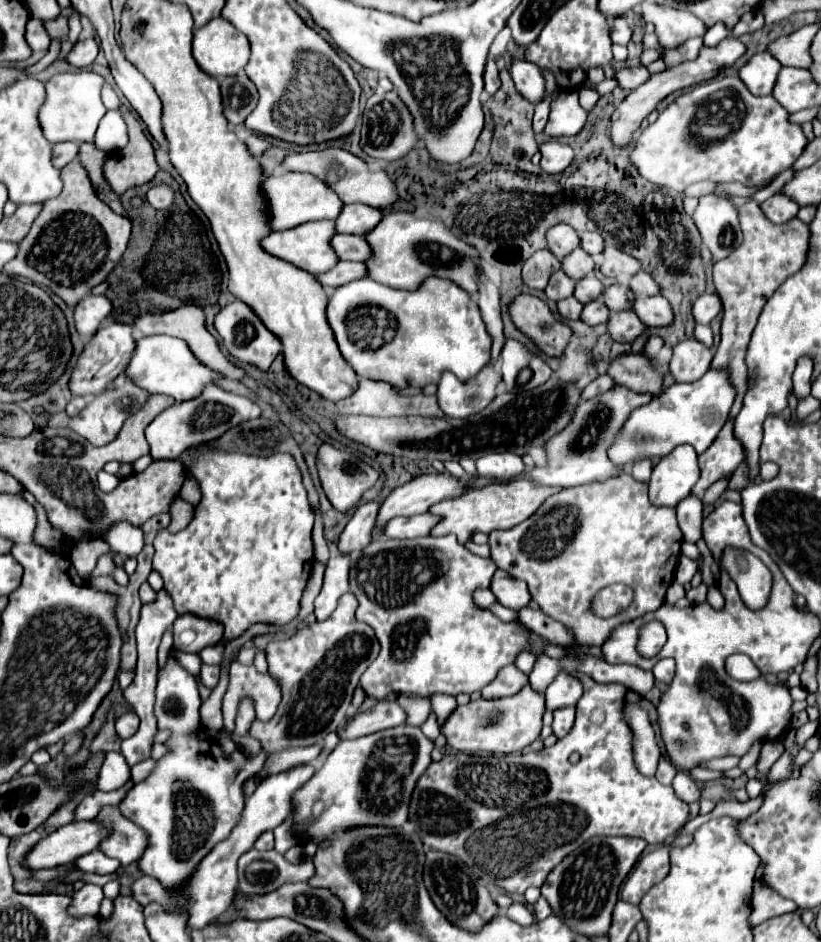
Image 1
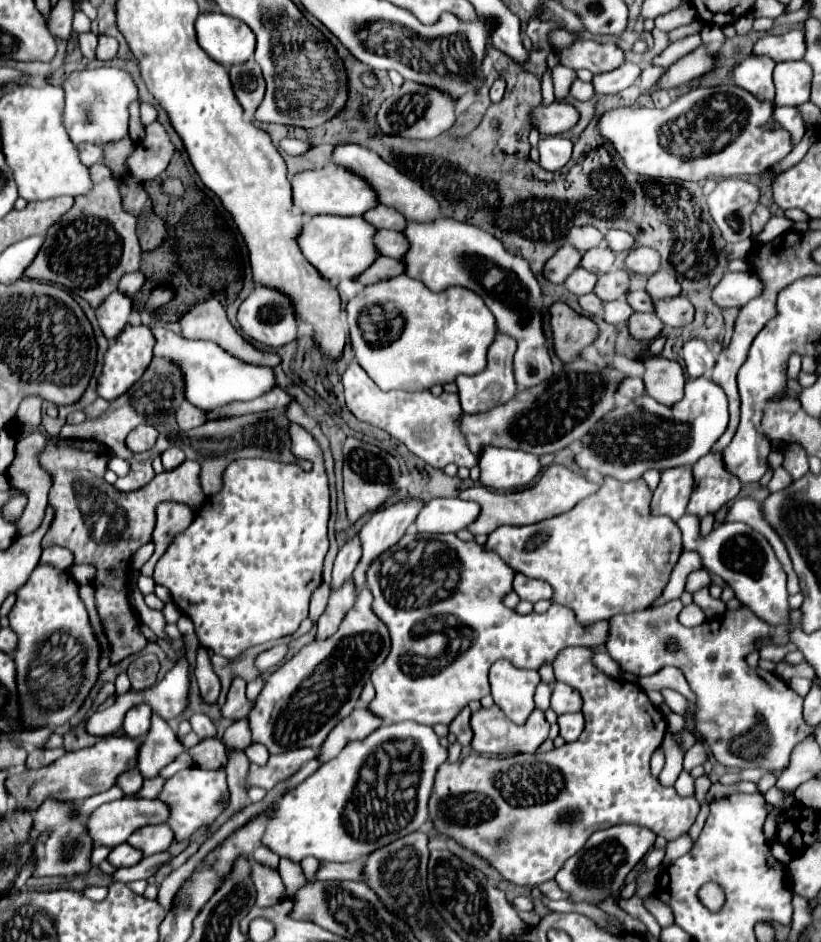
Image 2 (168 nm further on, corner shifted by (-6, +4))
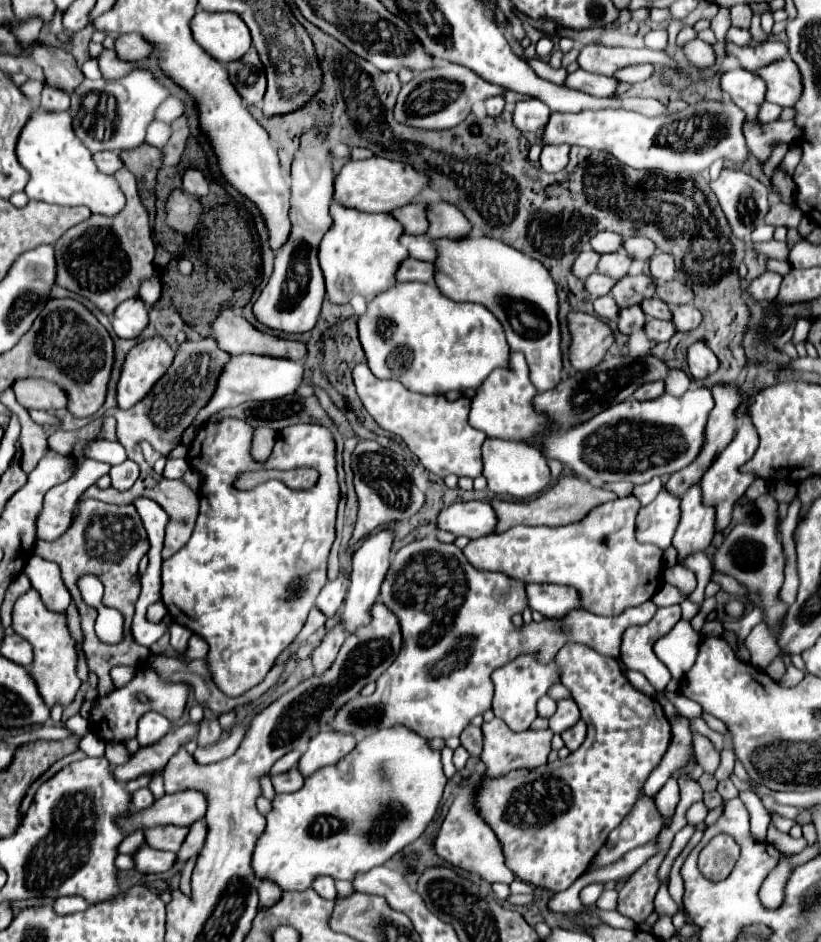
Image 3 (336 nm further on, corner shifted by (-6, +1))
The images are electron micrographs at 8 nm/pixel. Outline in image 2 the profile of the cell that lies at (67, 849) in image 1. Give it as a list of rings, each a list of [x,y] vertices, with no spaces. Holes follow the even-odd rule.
[[[123,797],[119,801],[111,801],[111,803],[105,803],[101,807],[97,807],[89,821],[87,821],[87,827],[89,827],[89,833],[93,835],[93,841],[95,845],[107,845],[107,847],[117,847],[121,843],[125,843],[129,839],[129,835],[145,825],[161,825],[161,823],[167,823],[171,811],[169,811],[169,805],[163,803],[161,799],[131,799],[131,797]]]

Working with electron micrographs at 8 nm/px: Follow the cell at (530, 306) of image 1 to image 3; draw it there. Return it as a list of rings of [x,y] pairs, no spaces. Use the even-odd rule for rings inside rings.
[[[569,312],[567,328],[571,334],[569,346],[571,366],[581,372],[595,368],[613,344],[611,328],[601,318],[585,312]]]

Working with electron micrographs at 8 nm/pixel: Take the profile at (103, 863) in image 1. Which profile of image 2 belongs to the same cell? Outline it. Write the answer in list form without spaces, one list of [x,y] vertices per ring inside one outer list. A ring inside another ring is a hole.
[[[121,843],[111,851],[111,855],[107,859],[115,867],[131,867],[131,865],[135,865],[135,863],[139,863],[143,859],[143,853],[139,849],[135,849],[135,847],[131,847],[129,843]]]

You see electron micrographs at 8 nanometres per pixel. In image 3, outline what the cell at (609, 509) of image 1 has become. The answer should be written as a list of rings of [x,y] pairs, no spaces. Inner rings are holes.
[[[631,494],[603,502],[581,522],[567,526],[515,526],[501,534],[471,540],[463,550],[479,570],[499,570],[521,582],[551,582],[579,590],[581,606],[593,614],[617,616],[629,606],[641,606],[663,586],[663,550],[641,546],[635,538],[635,518],[641,502]]]

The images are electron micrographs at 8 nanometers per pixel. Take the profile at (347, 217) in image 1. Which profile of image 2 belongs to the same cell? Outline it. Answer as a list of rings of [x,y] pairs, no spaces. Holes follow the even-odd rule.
[[[377,205],[373,211],[367,211],[363,217],[369,219],[369,223],[373,223],[377,229],[403,231],[407,227],[407,219],[397,209],[387,205]]]

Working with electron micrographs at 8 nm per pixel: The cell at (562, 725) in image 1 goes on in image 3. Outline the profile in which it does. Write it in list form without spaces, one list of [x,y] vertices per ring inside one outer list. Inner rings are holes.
[[[577,720],[575,726],[571,726],[569,730],[565,730],[565,734],[561,734],[565,746],[567,746],[571,752],[577,750],[577,748],[583,744],[583,740],[585,740],[585,730],[587,730],[585,722],[583,722],[583,720]]]

